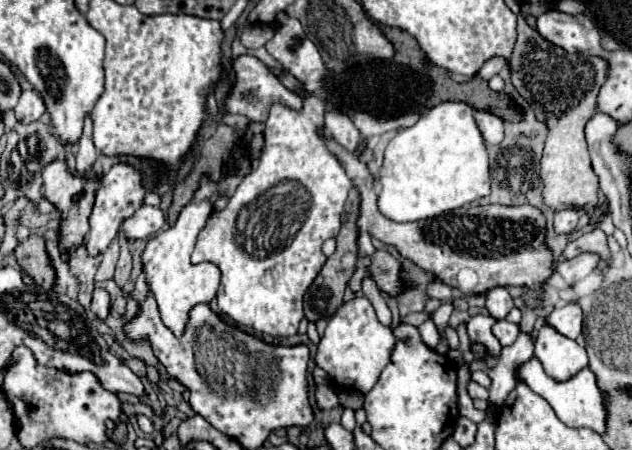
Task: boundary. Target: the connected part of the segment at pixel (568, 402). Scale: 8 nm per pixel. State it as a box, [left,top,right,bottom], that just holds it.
[517,357,609,433]

